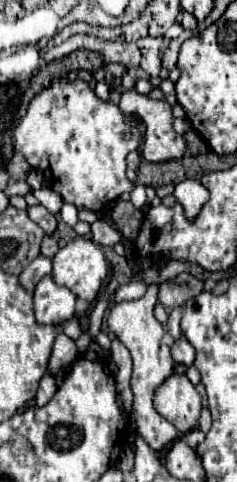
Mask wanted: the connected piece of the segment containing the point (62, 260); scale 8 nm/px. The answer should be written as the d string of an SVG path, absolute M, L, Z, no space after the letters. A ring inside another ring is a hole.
M74 239L52 259L54 283L68 287L76 297L92 303L108 275L104 253L90 239Z

